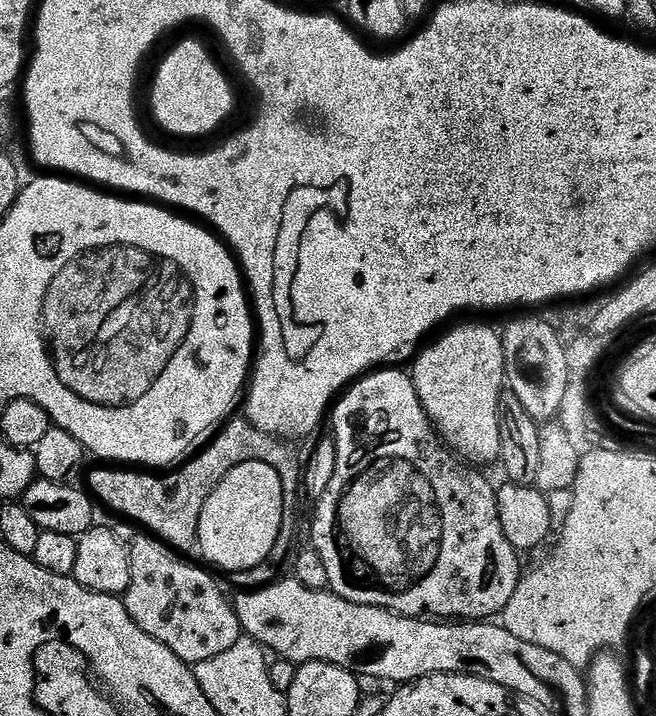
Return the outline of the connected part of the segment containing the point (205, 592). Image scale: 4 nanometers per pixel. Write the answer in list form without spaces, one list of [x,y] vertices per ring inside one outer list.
[[[140,534],[130,540],[130,586],[122,599],[130,618],[150,638],[158,638],[162,646],[174,650],[182,662],[194,666],[206,658],[218,658],[230,650],[242,635],[239,616],[233,601],[224,597],[207,567],[181,558],[163,540],[151,534]]]

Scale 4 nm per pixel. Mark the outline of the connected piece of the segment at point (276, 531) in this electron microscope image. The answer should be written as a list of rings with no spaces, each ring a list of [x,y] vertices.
[[[261,460],[242,462],[242,466],[234,466],[234,470],[230,470],[230,474],[226,474],[226,478],[220,480],[220,485],[214,490],[214,494],[210,494],[210,498],[206,498],[206,506],[202,506],[202,514],[198,522],[198,538],[203,542],[204,550],[208,553],[208,557],[212,557],[212,560],[215,561],[212,567],[213,569],[222,570],[225,568],[228,572],[248,572],[251,568],[258,567],[268,555],[277,551],[275,543],[280,535],[280,527],[285,517],[286,511],[283,506],[283,482],[278,474],[278,470],[274,466],[270,466]]]

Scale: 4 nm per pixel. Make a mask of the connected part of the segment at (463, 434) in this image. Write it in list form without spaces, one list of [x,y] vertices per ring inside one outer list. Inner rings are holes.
[[[484,324],[451,328],[441,340],[433,339],[415,357],[410,375],[424,412],[442,433],[443,443],[473,465],[495,465],[500,459],[500,413],[506,392],[501,333]]]

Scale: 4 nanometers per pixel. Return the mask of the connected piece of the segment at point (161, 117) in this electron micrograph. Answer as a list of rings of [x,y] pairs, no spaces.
[[[180,44],[164,61],[160,64],[160,69],[157,70],[156,76],[160,81],[156,84],[156,120],[168,132],[173,132],[176,136],[204,136],[207,132],[212,132],[228,115],[232,112],[232,88],[228,85],[228,80],[224,77],[222,69],[216,65],[216,60],[203,48],[200,44]]]

